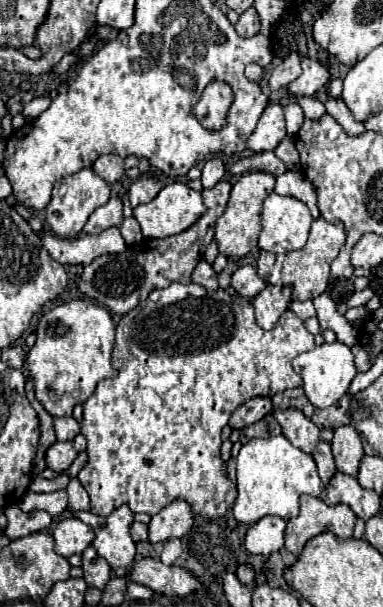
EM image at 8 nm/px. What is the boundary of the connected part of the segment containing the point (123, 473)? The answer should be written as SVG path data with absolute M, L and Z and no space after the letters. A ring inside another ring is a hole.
M173 282L163 290L153 290L145 302L137 304L129 314L121 316L119 324L117 324L117 336L115 336L115 346L111 352L111 362L117 368L117 378L105 378L97 384L95 392L91 394L91 398L83 404L83 422L81 422L81 432L87 438L87 464L81 468L79 472L79 482L83 484L83 488L87 490L89 498L91 498L91 512L99 514L99 516L109 516L113 512L113 508L119 508L123 504L127 504L131 508L131 512L145 512L145 514L157 514L159 510L163 510L169 502L173 500L185 500L193 514L201 516L203 520L215 520L221 518L229 506L233 506L233 500L237 496L237 486L235 482L229 480L227 476L227 466L225 462L219 458L219 448L221 448L221 430L223 426L229 422L231 414L235 412L235 408L239 408L241 404L245 404L249 398L255 396L275 396L277 392L283 392L287 388L297 388L303 384L301 376L291 368L291 360L303 352L309 352L315 348L315 340L313 334L303 326L303 320L299 316L295 316L291 310L287 310L281 318L279 324L265 332L257 322L255 322L255 314L253 314L253 306L249 300L241 298L241 296L229 296L225 290L215 290L209 292L203 286L197 284L179 284Z

